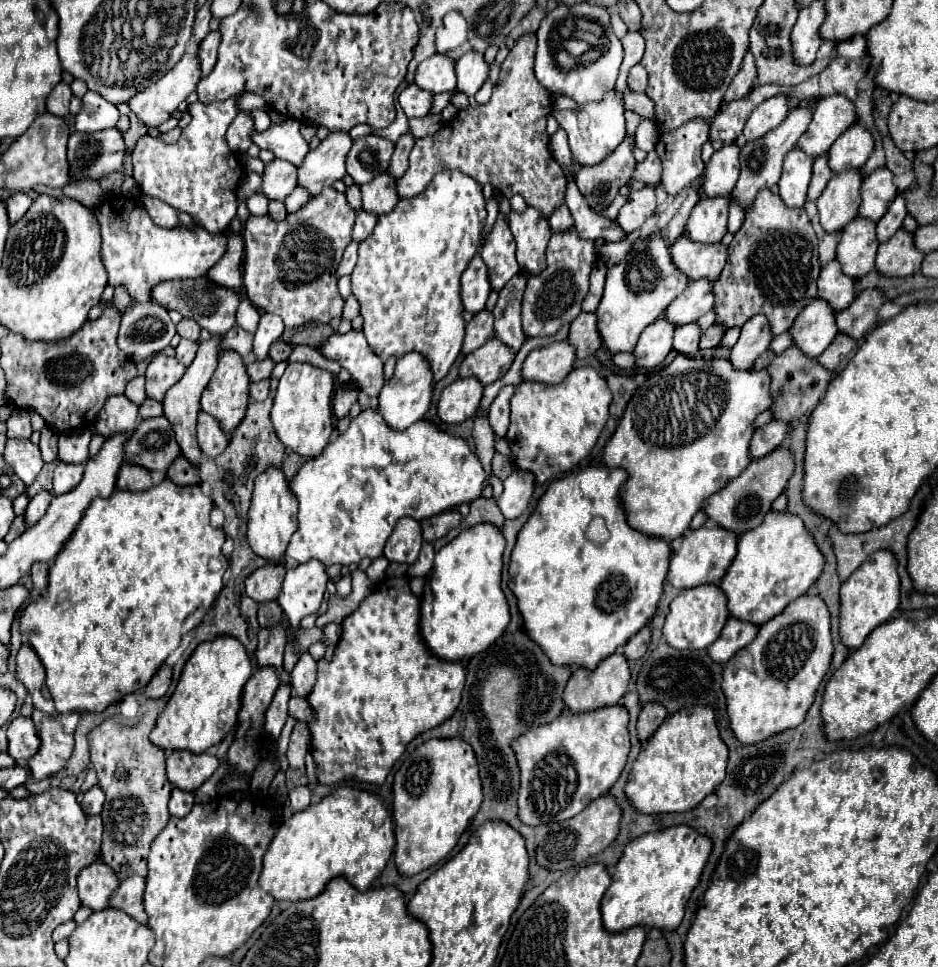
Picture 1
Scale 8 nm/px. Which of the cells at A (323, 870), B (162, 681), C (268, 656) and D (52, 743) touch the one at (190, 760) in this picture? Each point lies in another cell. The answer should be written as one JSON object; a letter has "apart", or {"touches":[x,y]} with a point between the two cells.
{"A":"apart","B":"apart","C":"apart","D":"apart"}

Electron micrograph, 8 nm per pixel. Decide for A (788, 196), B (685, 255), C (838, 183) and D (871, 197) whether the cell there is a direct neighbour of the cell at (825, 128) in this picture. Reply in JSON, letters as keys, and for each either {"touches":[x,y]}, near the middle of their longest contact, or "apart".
{"A":{"touches":[804,152]},"B":"apart","C":"apart","D":"apart"}

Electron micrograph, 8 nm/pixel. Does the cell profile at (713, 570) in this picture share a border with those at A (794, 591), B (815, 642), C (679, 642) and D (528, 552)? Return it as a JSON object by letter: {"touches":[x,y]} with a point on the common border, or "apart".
{"A":{"touches":[731,561]},"B":"apart","C":{"touches":[698,585]},"D":{"touches":[668,568]}}

